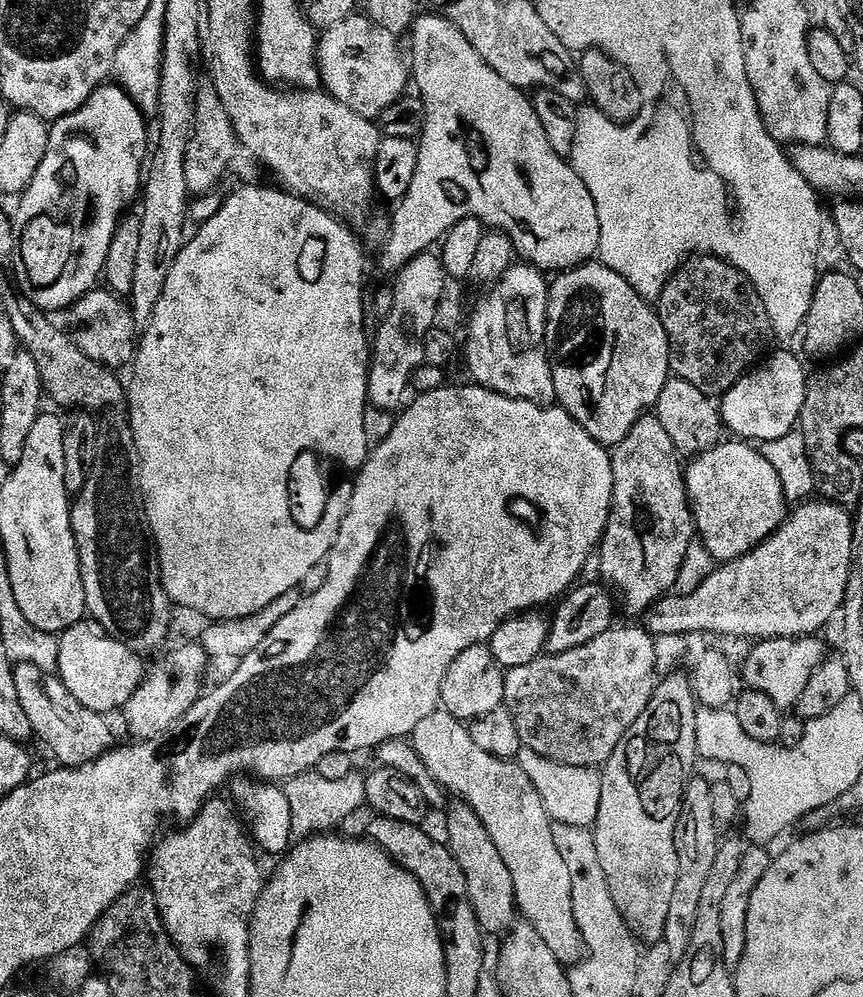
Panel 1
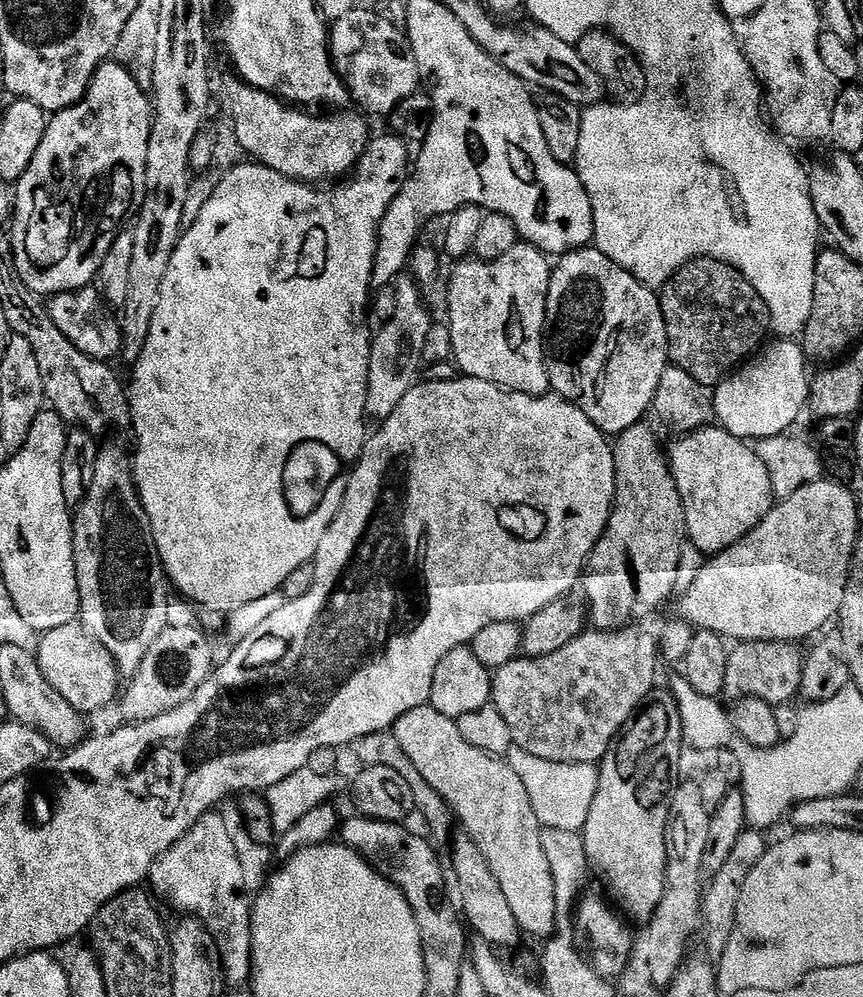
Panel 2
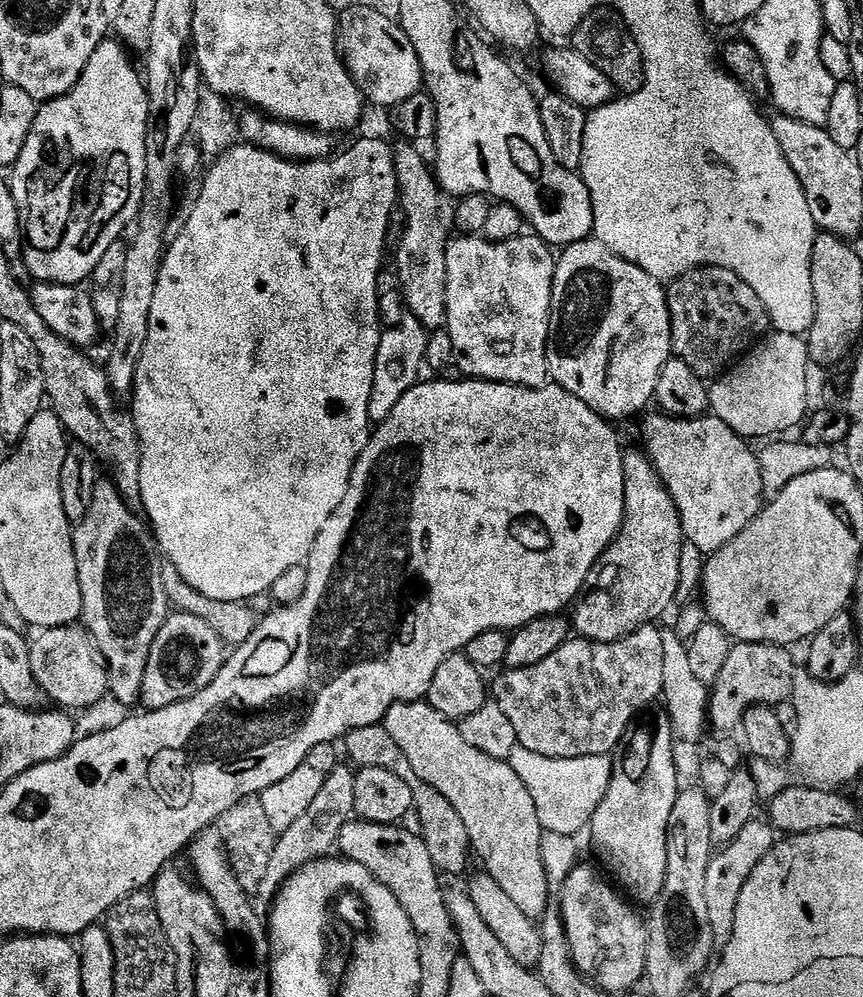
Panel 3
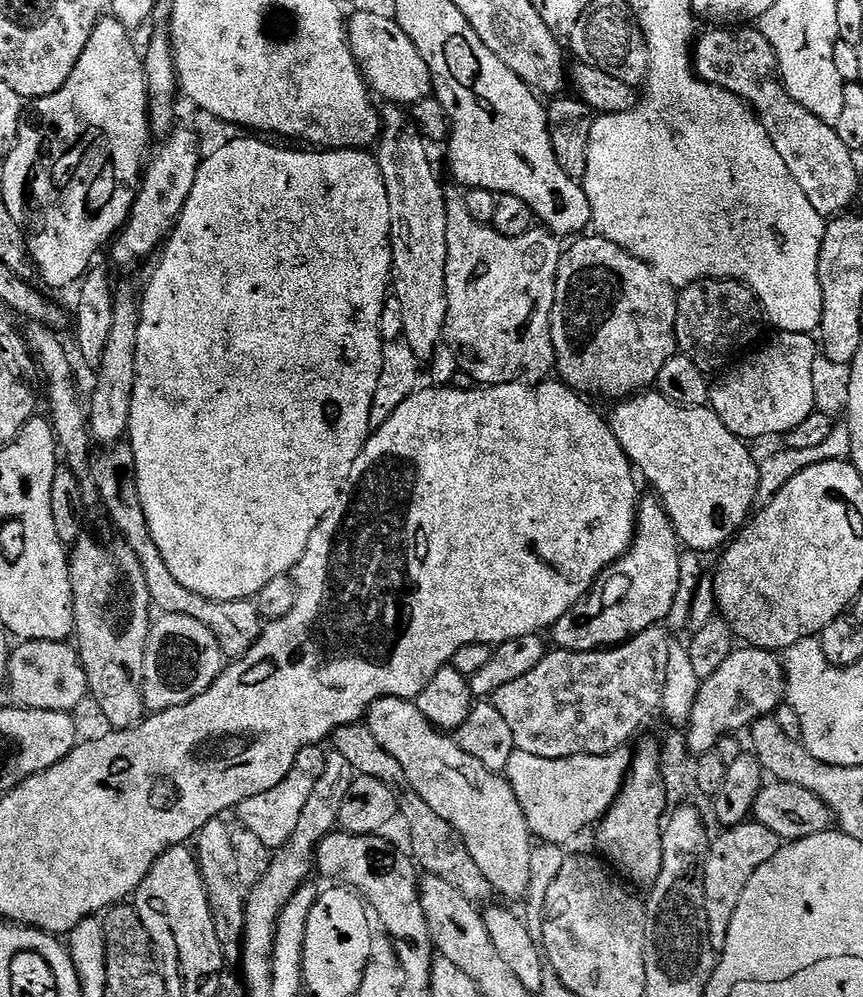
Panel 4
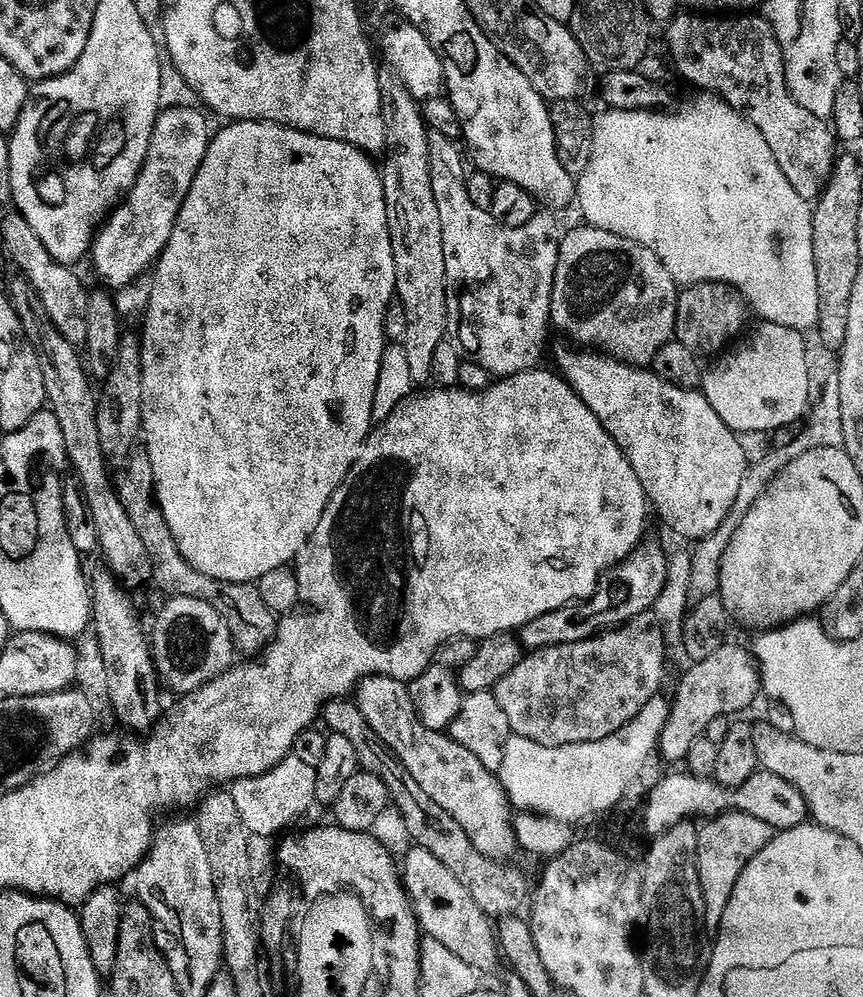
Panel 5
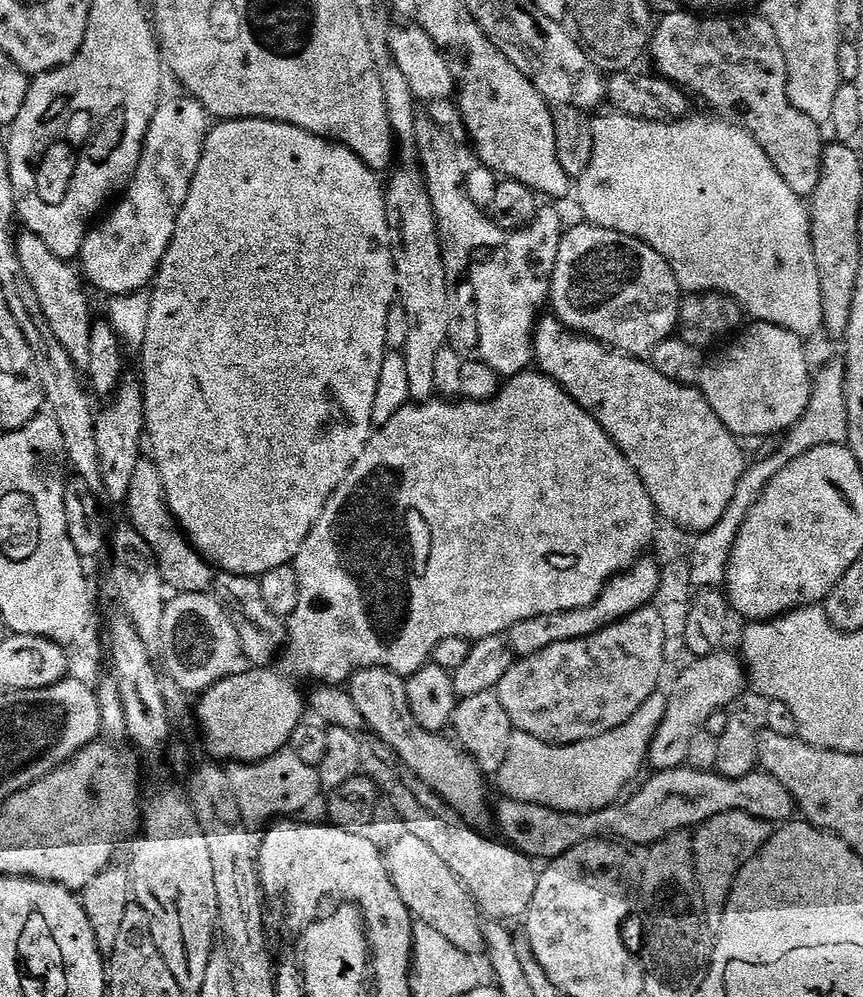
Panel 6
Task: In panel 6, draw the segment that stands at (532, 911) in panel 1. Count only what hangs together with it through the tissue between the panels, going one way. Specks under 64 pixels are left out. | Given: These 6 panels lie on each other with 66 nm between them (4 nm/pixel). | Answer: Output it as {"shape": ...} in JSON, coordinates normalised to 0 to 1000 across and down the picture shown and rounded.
{"shape":[[[419,670],[409,676],[406,693],[410,708],[415,708],[423,727],[436,733],[436,738],[445,746],[459,753],[459,758],[492,786],[502,790],[526,813],[552,828],[555,822],[567,821],[565,794],[561,791],[562,775],[523,741],[513,737],[495,734],[484,728],[473,707],[469,683],[447,670]]]}

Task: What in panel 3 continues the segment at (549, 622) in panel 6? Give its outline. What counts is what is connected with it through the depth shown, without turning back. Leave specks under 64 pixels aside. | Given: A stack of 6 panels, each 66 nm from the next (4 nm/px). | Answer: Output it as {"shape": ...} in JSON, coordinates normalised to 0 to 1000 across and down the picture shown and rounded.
{"shape":[[[745,452],[723,453],[723,486],[725,508],[721,528],[709,547],[686,569],[686,575],[677,585],[674,597],[666,603],[667,615],[660,618],[662,633],[671,641],[685,643],[687,646],[716,644],[735,636],[747,626],[764,623],[764,618],[778,608],[779,601],[788,590],[788,553],[795,550],[793,534],[788,531],[788,518],[776,495],[769,490],[765,476]]]}

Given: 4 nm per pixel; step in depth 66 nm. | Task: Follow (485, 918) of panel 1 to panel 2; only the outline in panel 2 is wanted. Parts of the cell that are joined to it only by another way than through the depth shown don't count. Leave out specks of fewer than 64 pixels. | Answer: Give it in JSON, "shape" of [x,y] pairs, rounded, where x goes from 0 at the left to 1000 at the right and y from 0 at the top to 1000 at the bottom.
{"shape":[[[533,837],[524,847],[524,871],[528,874],[528,887],[533,890],[532,906],[541,930],[548,936],[552,934],[560,946],[576,952],[596,950],[605,942],[596,913],[591,913],[591,905],[586,905],[586,897],[582,897],[582,889],[577,889],[577,881],[570,876],[570,870],[563,865],[559,853],[540,837]]]}

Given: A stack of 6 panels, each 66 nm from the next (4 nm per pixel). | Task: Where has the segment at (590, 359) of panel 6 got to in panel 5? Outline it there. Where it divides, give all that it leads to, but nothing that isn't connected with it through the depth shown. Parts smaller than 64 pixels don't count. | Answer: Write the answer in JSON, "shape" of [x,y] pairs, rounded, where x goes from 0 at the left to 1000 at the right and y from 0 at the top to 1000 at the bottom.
{"shape":[[[674,354],[674,357],[654,357],[649,361],[648,372],[663,390],[684,407],[688,419],[711,439],[711,443],[723,453],[723,457],[739,475],[752,507],[769,521],[769,526],[779,534],[794,538],[797,544],[816,542],[829,536],[846,516],[861,476],[861,457],[848,437],[839,429],[837,419],[827,415],[827,407],[817,399],[815,392],[788,389],[773,385],[759,373],[742,367],[720,365],[698,355]]]}

